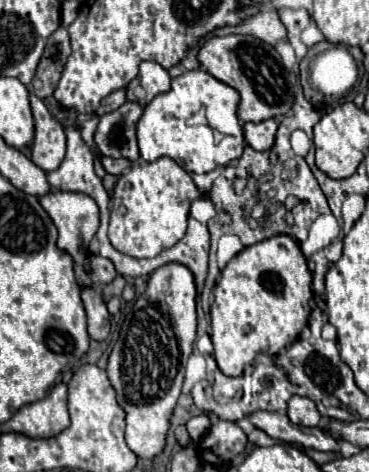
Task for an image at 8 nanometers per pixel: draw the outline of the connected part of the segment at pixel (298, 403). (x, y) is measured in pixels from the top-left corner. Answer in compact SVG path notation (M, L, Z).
M293 396L289 400L287 416L289 420L293 420L293 424L301 424L301 426L317 426L321 420L321 414L313 404L313 400L303 396Z

